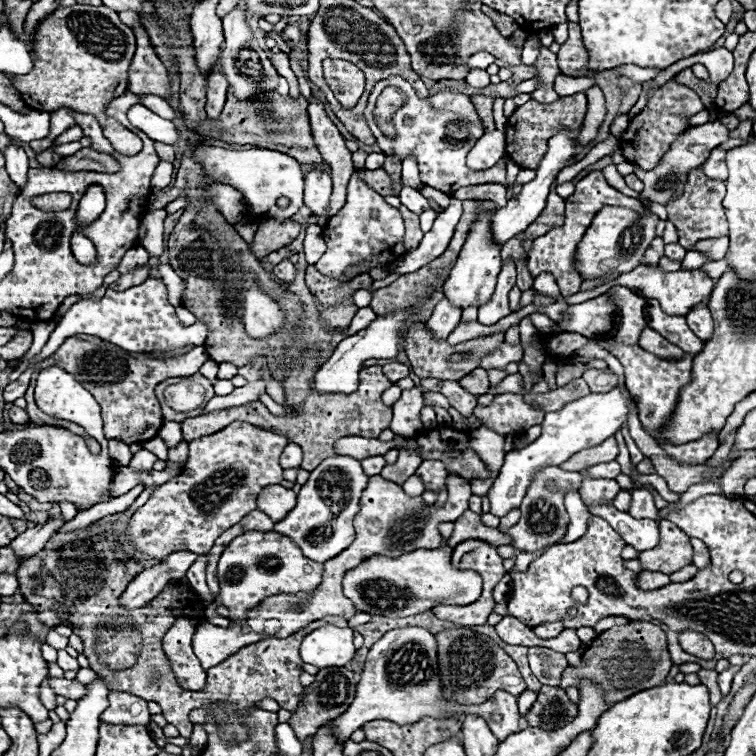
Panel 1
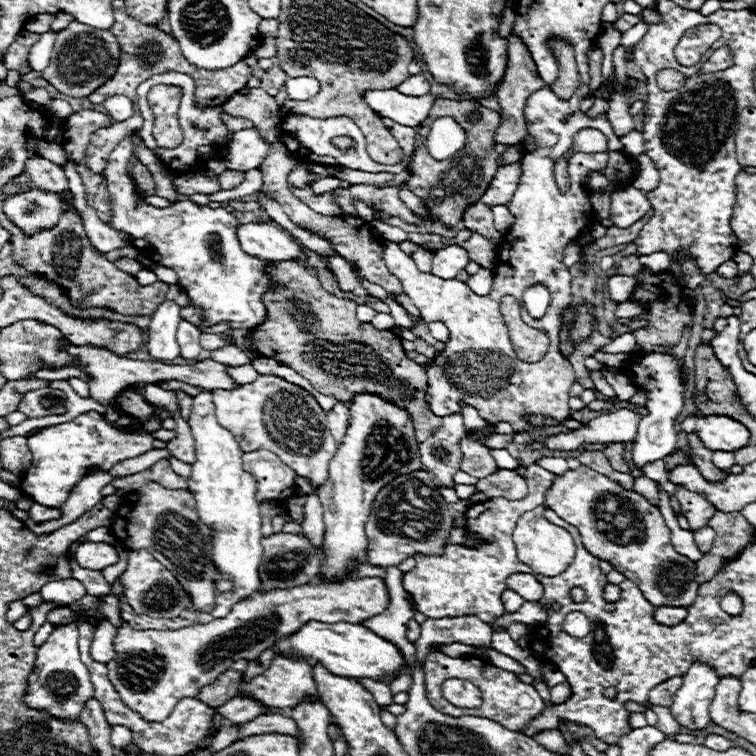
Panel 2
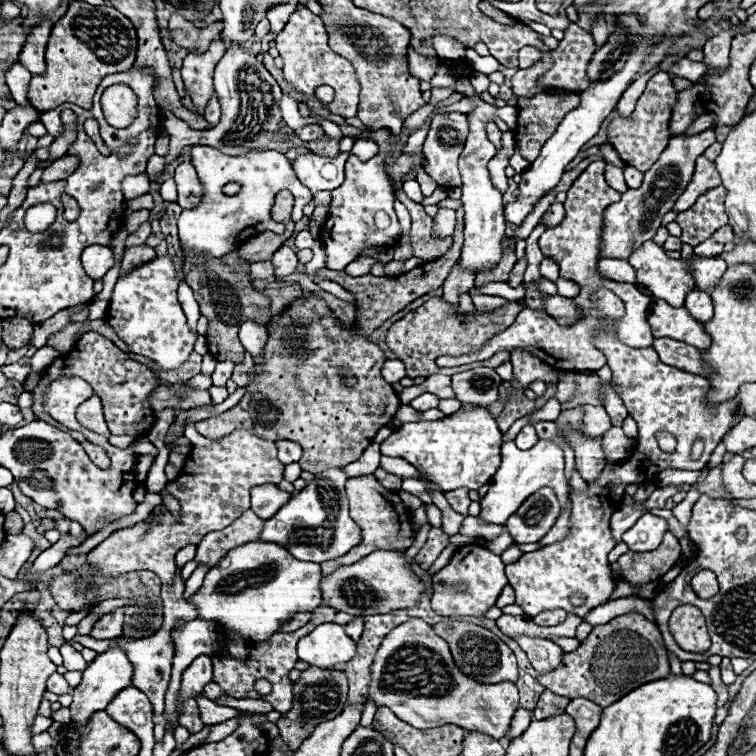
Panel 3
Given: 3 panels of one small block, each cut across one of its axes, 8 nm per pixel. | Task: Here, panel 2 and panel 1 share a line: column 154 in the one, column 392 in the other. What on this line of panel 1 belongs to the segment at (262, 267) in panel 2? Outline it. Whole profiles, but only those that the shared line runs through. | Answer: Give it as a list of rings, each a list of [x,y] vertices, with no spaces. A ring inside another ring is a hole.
[[[354,172],[350,178],[348,198],[346,198],[344,208],[328,220],[322,234],[328,248],[314,266],[316,270],[320,270],[320,274],[328,278],[336,278],[336,280],[342,280],[344,272],[350,266],[356,266],[360,262],[390,264],[390,262],[400,260],[406,254],[404,222],[398,208],[388,206],[384,202],[384,196],[380,196],[370,186],[366,186],[364,180],[360,180],[358,172]]]

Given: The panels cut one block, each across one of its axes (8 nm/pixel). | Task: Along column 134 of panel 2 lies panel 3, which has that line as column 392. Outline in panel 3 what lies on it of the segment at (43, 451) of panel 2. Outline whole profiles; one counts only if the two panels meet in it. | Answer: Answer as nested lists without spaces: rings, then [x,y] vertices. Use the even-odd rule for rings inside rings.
[[[479,407],[478,410],[444,416],[442,420],[428,422],[410,422],[402,424],[396,432],[392,432],[382,444],[380,450],[386,456],[404,458],[418,470],[426,470],[432,482],[436,482],[444,492],[456,488],[478,490],[484,486],[500,466],[500,432],[496,420]]]

